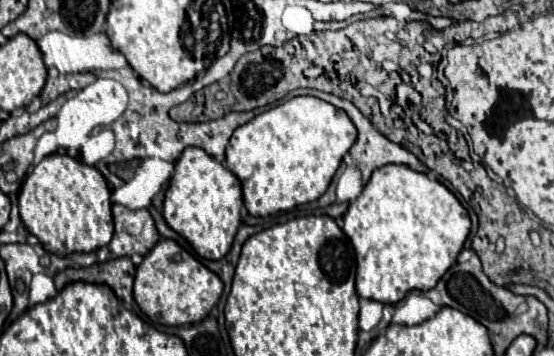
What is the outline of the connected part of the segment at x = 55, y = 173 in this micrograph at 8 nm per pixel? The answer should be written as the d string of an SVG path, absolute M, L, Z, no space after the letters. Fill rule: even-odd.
M49 154L23 180L19 192L19 212L25 228L41 240L45 250L57 256L69 252L93 252L113 238L111 190L103 174L85 162Z

